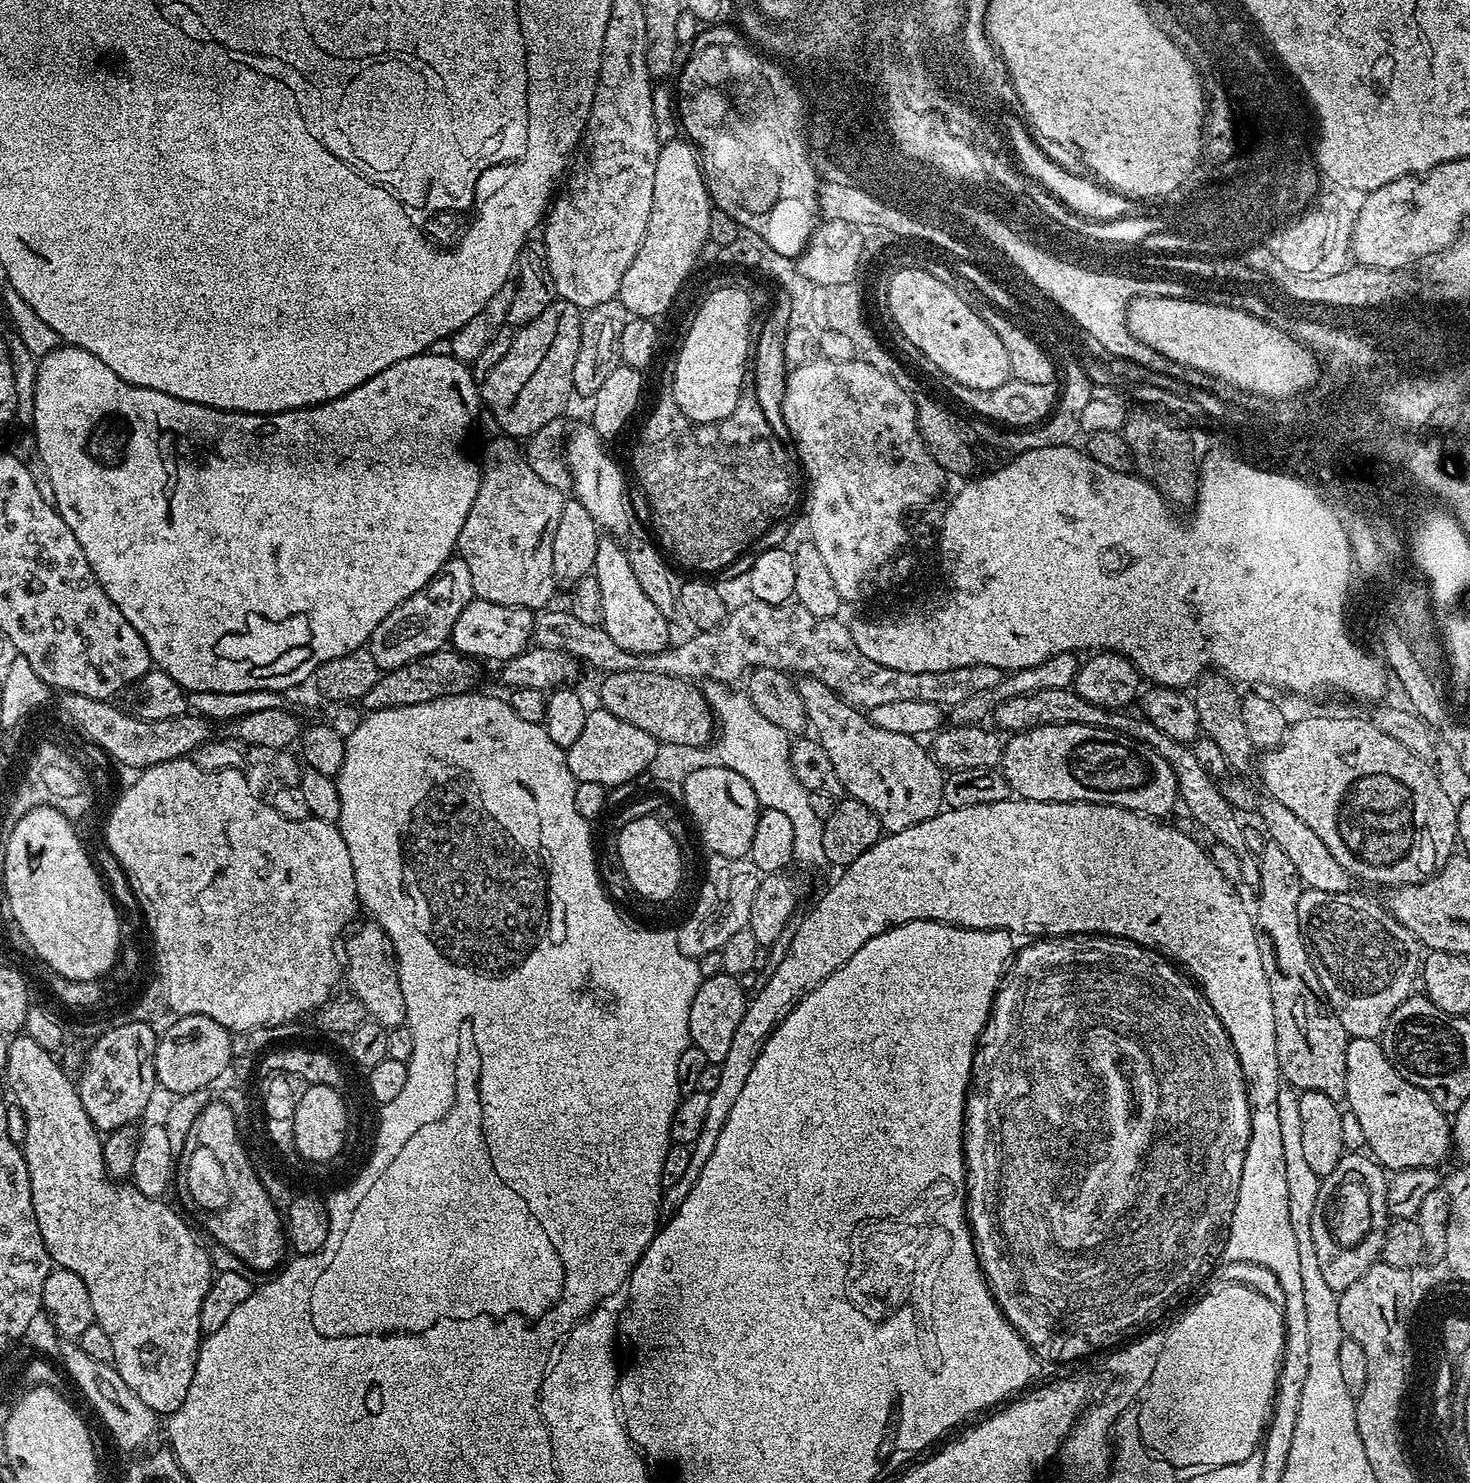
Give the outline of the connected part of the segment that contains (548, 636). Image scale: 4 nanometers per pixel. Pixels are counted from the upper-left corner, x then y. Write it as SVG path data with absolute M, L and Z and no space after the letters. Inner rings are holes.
M752 599L746 606L741 606L727 613L724 623L719 628L712 631L697 631L689 640L684 640L681 644L673 643L667 648L663 648L658 654L649 656L639 656L633 652L622 650L610 634L606 634L603 626L598 624L587 624L581 622L579 618L574 618L571 610L564 612L552 612L553 610L544 610L535 617L532 626L532 635L535 643L541 648L550 650L562 650L566 654L575 656L577 660L588 664L592 668L597 668L600 674L610 672L625 672L626 670L642 670L643 672L653 672L654 674L670 674L671 676L682 676L685 680L700 682L705 680L722 680L725 682L736 682L736 680L745 675L749 669L760 667L774 667L787 670L797 677L816 676L818 682L830 686L830 690L838 692L846 703L854 708L867 710L874 706L883 706L885 702L898 702L900 700L909 700L918 698L922 702L934 702L941 706L951 706L962 702L962 698L970 698L970 694L978 694L982 690L990 690L998 686L1002 672L1001 669L990 666L989 664L975 664L974 666L962 666L961 668L951 668L950 670L938 670L937 672L907 672L906 670L890 670L878 662L870 662L858 646L854 646L852 629L846 623L843 624L840 618L827 616L826 618L817 618L810 614L800 604L789 602L787 604L767 604L761 600Z

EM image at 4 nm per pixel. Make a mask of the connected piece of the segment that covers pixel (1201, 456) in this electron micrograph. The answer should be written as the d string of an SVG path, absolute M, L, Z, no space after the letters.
M1132 409L1125 415L1120 433L1131 452L1135 471L1155 485L1169 505L1179 508L1195 503L1199 474L1208 456L1205 446L1212 442L1208 433L1176 426L1148 410Z

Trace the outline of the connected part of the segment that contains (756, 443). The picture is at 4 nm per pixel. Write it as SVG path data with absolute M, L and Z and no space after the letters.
M664 374L660 384L664 393L653 406L632 448L632 472L648 499L659 547L673 561L676 559L682 567L689 568L692 574L716 572L719 568L730 567L767 528L774 527L795 506L796 488L792 483L801 479L802 469L790 452L788 457L786 444L775 436L766 422L752 386L745 387L738 406L734 406L725 420L699 424L678 410L678 402L668 391L672 387L671 375Z

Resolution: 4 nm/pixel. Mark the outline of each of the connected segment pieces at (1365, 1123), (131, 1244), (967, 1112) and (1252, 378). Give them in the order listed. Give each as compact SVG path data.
M1352 1038L1346 1050L1346 1108L1358 1118L1367 1151L1388 1170L1436 1168L1453 1151L1452 1125L1446 1113L1418 1086L1406 1082L1386 1058L1379 1039Z
M16 1034L11 1037L8 1041L8 1049L6 1050L6 1066L2 1069L2 1076L8 1079L8 1088L16 1095L15 1107L19 1112L26 1118L26 1134L22 1141L22 1151L24 1153L24 1161L28 1167L28 1173L30 1174L30 1190L32 1191L32 1201L34 1202L34 1218L38 1218L38 1230L42 1234L42 1242L46 1246L46 1250L50 1254L53 1265L57 1268L65 1268L70 1270L74 1274L78 1274L78 1278L82 1278L82 1282L86 1282L86 1290L90 1294L90 1306L94 1306L94 1314L96 1315L95 1323L98 1326L102 1326L103 1332L110 1337L110 1347L114 1350L112 1355L112 1364L118 1370L118 1374L122 1374L122 1382L126 1382L126 1386L130 1386L130 1390L134 1390L134 1394L138 1394L138 1398L142 1398L142 1402L146 1402L146 1406L150 1406L150 1410L154 1410L161 1417L167 1418L172 1413L178 1410L178 1406L182 1406L182 1401L186 1399L186 1393L190 1391L190 1381L194 1378L194 1366L196 1365L196 1355L200 1353L200 1345L202 1343L202 1333L200 1330L200 1315L202 1314L202 1302L206 1299L206 1290L210 1290L212 1285L212 1277L214 1275L214 1269L212 1266L209 1251L203 1243L201 1245L196 1241L194 1233L188 1229L188 1224L179 1216L177 1209L171 1204L164 1204L159 1198L155 1196L147 1196L142 1194L138 1189L133 1188L131 1183L128 1182L117 1182L109 1176L106 1166L104 1165L104 1159L102 1158L102 1146L104 1145L102 1134L94 1126L94 1122L90 1122L90 1114L86 1114L86 1106L82 1106L82 1098L80 1097L77 1085L67 1076L66 1073L60 1069L60 1064L56 1061L57 1057L53 1053L42 1050L42 1046L38 1046L38 1042L34 1042L34 1038L23 1034Z
M1092 934L1087 938L1061 936L1059 938L1036 938L1017 951L1004 973L996 996L992 1000L992 1012L988 1015L984 1029L978 1037L979 1047L972 1056L972 1078L968 1085L968 1098L964 1106L964 1163L966 1165L966 1215L972 1229L972 1238L976 1245L976 1254L980 1261L980 1270L984 1274L988 1291L996 1299L1000 1313L1014 1326L1014 1330L1033 1349L1041 1361L1053 1360L1056 1364L1068 1364L1071 1360L1080 1360L1091 1352L1099 1350L1103 1344L1111 1342L1115 1336L1123 1334L1127 1328L1144 1320L1163 1300L1176 1296L1187 1290L1191 1284L1199 1282L1203 1276L1212 1272L1212 1267L1224 1255L1224 1243L1228 1241L1228 1228L1232 1225L1232 1215L1236 1209L1236 1195L1242 1178L1242 1162L1248 1149L1250 1138L1250 1106L1248 1091L1244 1085L1242 1066L1238 1062L1238 1054L1210 1002L1204 999L1204 993L1190 982L1177 965L1167 961L1159 952L1152 952L1138 944L1123 938L1105 938L1100 934Z
M1146 297L1132 301L1127 310L1128 328L1146 346L1158 350L1166 358L1187 368L1204 372L1208 376L1221 379L1246 392L1265 395L1278 401L1299 397L1317 379L1317 353L1300 344L1290 334L1283 333L1243 308L1230 309L1229 306L1208 303L1204 300L1175 300L1170 297Z

